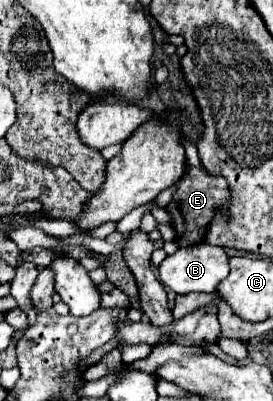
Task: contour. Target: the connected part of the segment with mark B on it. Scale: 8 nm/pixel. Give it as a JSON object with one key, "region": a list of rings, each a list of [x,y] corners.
{"region":[[[207,242],[197,244],[197,246],[189,246],[189,248],[179,248],[175,254],[167,256],[163,260],[163,264],[159,266],[159,278],[161,282],[171,288],[175,294],[191,294],[191,292],[215,292],[217,284],[229,276],[229,256],[225,254],[223,248],[211,246]]]}

